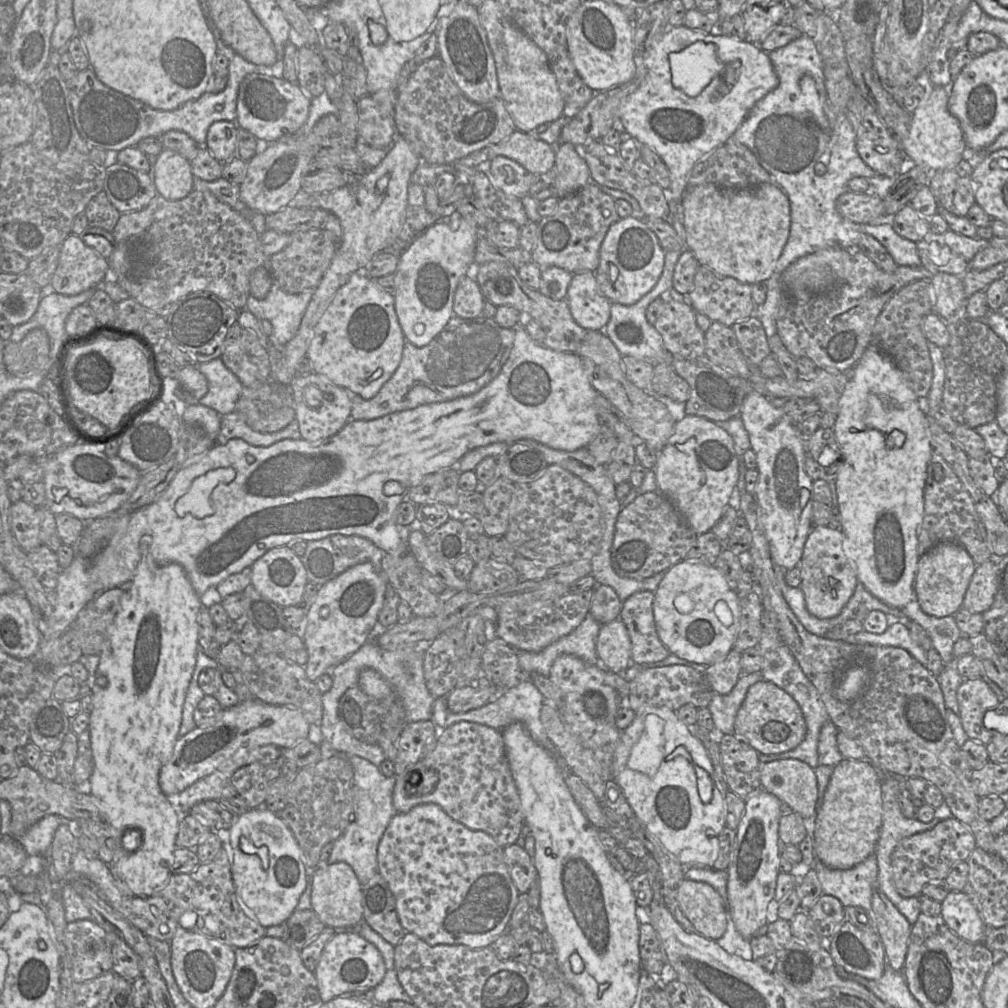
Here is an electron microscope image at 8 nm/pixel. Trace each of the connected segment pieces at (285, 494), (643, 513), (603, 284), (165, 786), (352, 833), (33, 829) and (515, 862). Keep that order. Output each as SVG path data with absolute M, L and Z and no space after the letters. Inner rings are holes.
M518 323L513 329L515 330L514 343L508 359L502 366L500 372L476 393L448 401L420 405L413 409L394 412L377 419L349 419L338 433L317 443L312 443L302 438L296 440L284 439L268 447L262 447L252 446L240 438L234 438L230 439L226 444L215 443L202 456L197 457L185 465L181 465L166 489L153 502L135 510L121 520L112 537L97 555L93 558L76 555L71 564L60 571L55 588L57 602L47 622L46 631L41 634L41 642L33 659L35 659L42 668L52 669L52 650L54 650L55 642L58 641L61 635L71 626L79 612L98 594L104 591L115 587L120 587L126 591L141 560L153 561L157 565L169 563L179 564L185 570L193 589L197 595L201 597L208 588L213 586L217 587L217 585L228 576L240 572L246 567L251 567L252 564L268 550L275 547L286 546L293 540L312 541L335 534L345 536L356 535L369 539L384 552L395 551L402 543L406 543L401 538L399 526L395 522L395 511L407 496L407 492L411 488L419 485L426 476L446 468L456 467L459 460L469 451L495 442L512 444L520 439L535 440L550 448L568 452L586 448L590 441L597 435L601 422L595 408L595 399L598 392L592 387L586 371L583 369L581 358L577 353L555 351L545 347L543 344L534 342L521 323ZM259 543L262 543L264 548L259 548Z
M660 492L639 493L629 505L621 509L617 517L611 565L621 577L651 577L684 560L698 535Z
M631 215L613 223L600 247L599 266L595 271L601 292L612 302L632 305L648 293L659 280L666 251L644 221Z
M253 698L223 710L207 725L196 726L176 740L170 758L161 767L159 785L166 795L179 794L199 779L214 772L223 762L242 749L275 745L292 748L313 735L313 727L295 707L274 705Z
M347 755L347 758L354 772L354 810L351 822L333 842L327 863L346 862L363 885L378 873L378 845L388 823L396 813L392 802L395 776L385 776L378 766L360 756Z
M47 815L31 826L18 839L27 856L47 856L50 851L54 833L64 820L58 815Z
M516 843L504 847L504 860L519 893L528 893L537 879L537 870L526 850Z

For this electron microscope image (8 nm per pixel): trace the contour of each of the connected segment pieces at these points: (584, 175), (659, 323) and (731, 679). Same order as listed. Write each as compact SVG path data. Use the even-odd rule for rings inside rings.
M558 143L555 148L555 197L561 199L584 187L591 180L585 160L570 143Z
M665 295L663 310L653 325L672 356L691 359L705 354L704 332L687 301L677 302Z
M732 649L727 656L706 667L704 677L713 691L718 694L728 694L736 685L741 675L741 653Z

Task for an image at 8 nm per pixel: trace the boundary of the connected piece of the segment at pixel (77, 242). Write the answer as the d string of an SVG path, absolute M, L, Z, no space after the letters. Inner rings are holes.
M71 233L60 245L51 286L58 294L75 296L99 287L109 277L108 260L85 245L78 235Z

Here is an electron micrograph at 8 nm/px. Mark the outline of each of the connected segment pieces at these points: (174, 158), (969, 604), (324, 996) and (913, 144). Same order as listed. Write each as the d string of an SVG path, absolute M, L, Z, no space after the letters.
M163 149L157 156L152 182L158 195L179 200L193 190L194 175L190 161L174 150Z
M992 557L977 565L966 590L961 608L970 613L984 613L993 604L997 591L997 559Z
M336 930L321 953L314 975L321 1001L325 1003L341 995L348 995L358 988L375 988L382 981L385 972L381 953L357 930Z
M926 72L915 80L926 91L926 99L911 113L911 125L907 137L902 142L905 158L911 159L916 166L931 172L954 168L968 149L959 120L948 109L951 83L947 86L934 86Z

